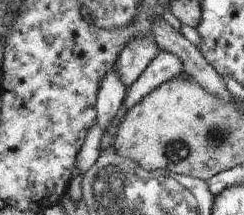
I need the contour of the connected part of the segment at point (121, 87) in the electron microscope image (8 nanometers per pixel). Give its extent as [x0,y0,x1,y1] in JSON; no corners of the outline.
[96,71,126,131]

